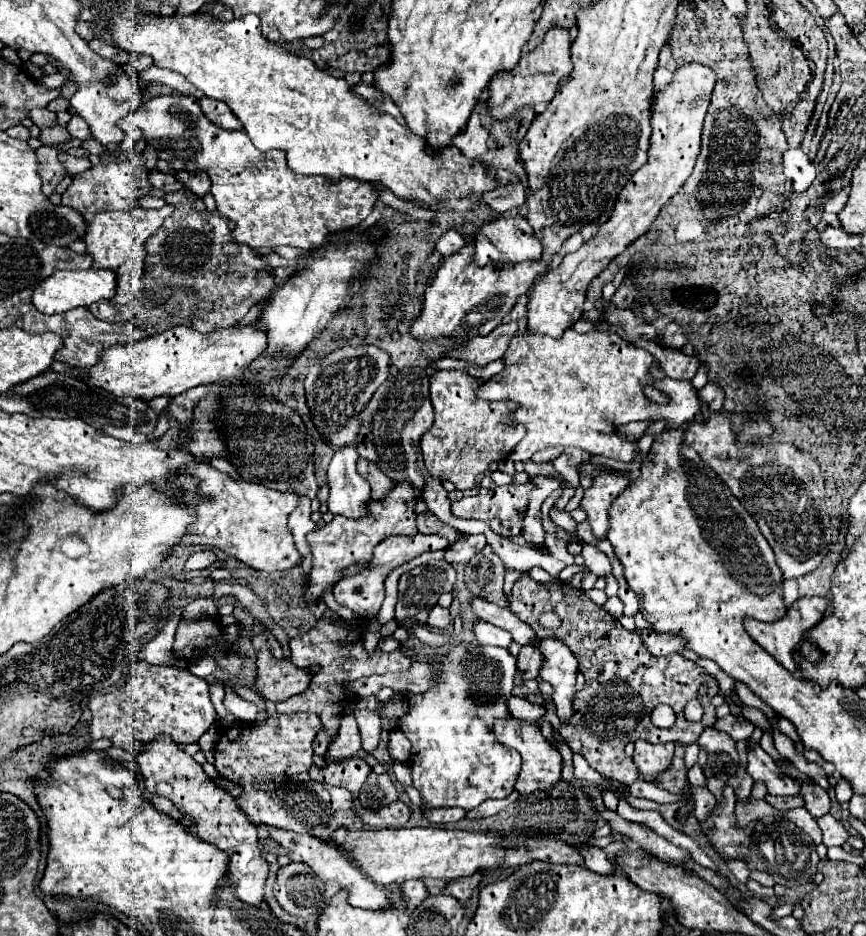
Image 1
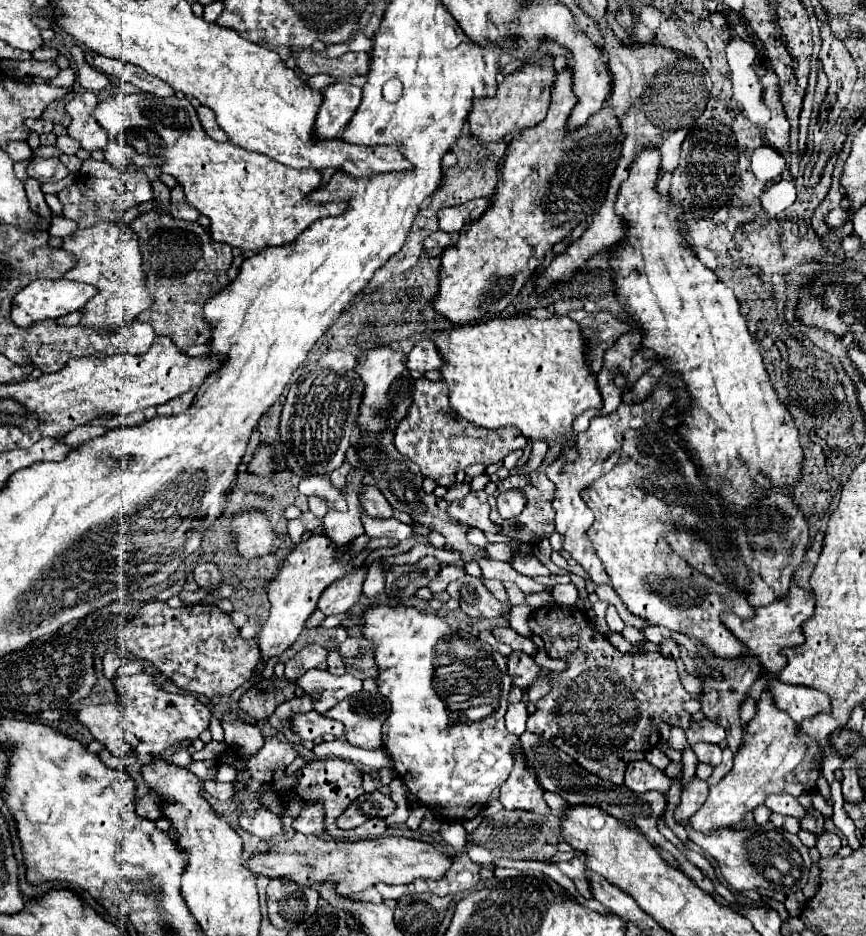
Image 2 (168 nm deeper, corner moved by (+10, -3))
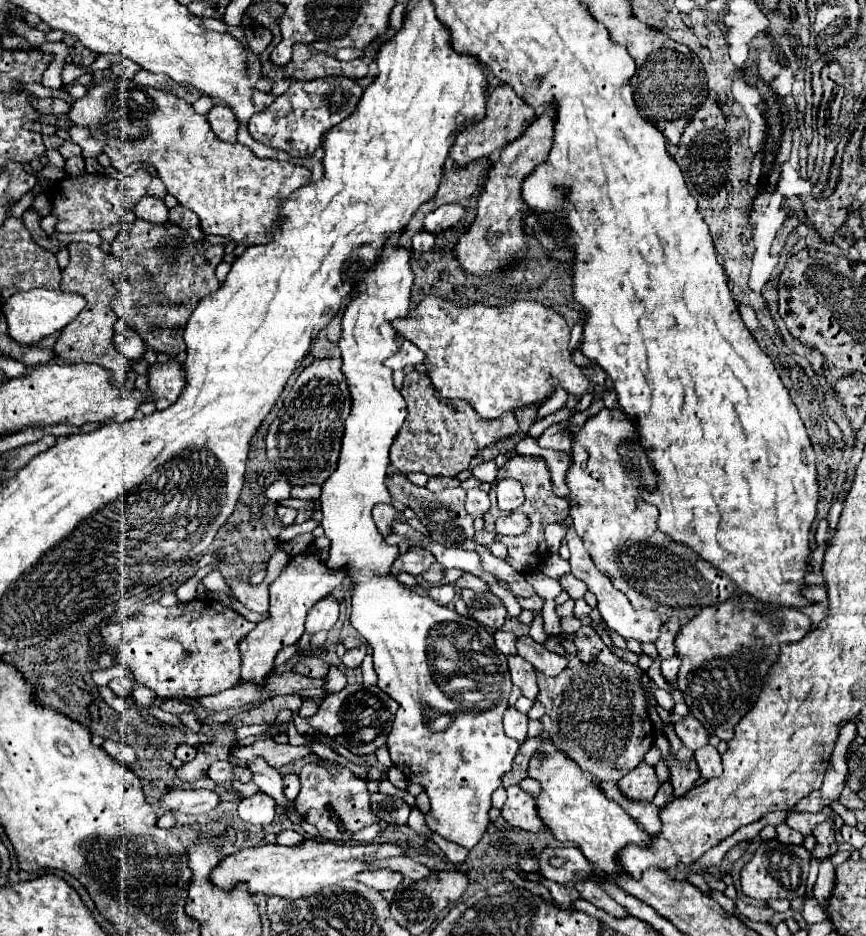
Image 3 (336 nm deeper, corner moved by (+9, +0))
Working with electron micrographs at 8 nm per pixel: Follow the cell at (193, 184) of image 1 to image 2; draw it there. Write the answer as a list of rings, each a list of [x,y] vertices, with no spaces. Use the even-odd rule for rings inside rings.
[[[175,186],[171,190],[171,204],[169,204],[169,214],[177,216],[177,218],[185,218],[185,220],[197,220],[199,218],[199,212],[193,210],[191,206],[185,204],[185,198],[183,198],[183,190],[179,190],[181,186]]]

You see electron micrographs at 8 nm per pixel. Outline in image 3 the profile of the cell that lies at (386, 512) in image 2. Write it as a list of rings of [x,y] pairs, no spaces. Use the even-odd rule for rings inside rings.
[[[378,503],[372,511],[372,517],[374,517],[374,523],[376,527],[380,529],[380,533],[386,537],[390,535],[390,525],[394,521],[394,515],[402,515],[394,505],[386,505],[386,503]]]

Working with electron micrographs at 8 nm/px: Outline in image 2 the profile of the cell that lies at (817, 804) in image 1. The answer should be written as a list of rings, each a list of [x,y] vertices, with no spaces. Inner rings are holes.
[[[807,810],[807,816],[801,820],[801,830],[807,830],[807,832],[813,832],[813,834],[823,834],[825,832],[825,818],[817,812],[817,810]]]

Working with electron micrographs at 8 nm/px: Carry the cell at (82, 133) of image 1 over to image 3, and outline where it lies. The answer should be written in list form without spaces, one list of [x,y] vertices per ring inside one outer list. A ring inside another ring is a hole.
[[[64,141],[64,143],[58,147],[58,151],[60,151],[60,155],[62,155],[64,159],[68,159],[68,157],[74,157],[74,155],[82,155],[82,149],[80,149],[80,145],[76,145],[74,141]]]

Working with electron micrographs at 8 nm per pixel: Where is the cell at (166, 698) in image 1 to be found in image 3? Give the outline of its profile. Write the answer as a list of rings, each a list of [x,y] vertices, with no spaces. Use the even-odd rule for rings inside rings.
[[[166,699],[162,703],[162,709],[174,715],[182,715],[182,713],[192,713],[192,705],[186,701],[178,701],[178,699]]]

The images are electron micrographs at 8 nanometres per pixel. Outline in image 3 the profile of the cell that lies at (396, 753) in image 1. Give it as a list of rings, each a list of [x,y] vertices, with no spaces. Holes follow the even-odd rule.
[[[272,739],[268,741],[256,741],[254,745],[246,745],[238,747],[233,745],[230,752],[239,759],[252,760],[256,755],[264,755],[268,765],[272,765],[274,769],[280,769],[288,763],[296,763],[296,761],[308,761],[314,757],[312,749],[308,745],[300,745],[300,747],[292,747],[292,745],[280,745]]]

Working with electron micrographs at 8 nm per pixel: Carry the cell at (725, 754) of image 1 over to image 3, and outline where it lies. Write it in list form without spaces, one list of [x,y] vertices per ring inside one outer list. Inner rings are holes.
[[[706,745],[702,749],[696,749],[694,751],[694,759],[698,761],[702,777],[712,779],[712,777],[718,777],[722,773],[722,755],[718,753],[716,747]]]

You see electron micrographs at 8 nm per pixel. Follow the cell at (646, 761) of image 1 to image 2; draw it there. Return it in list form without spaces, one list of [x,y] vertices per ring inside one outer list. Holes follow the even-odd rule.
[[[637,760],[637,762],[631,762],[627,766],[625,786],[637,794],[639,792],[651,792],[651,790],[665,794],[671,786],[671,780],[663,774],[663,770],[655,768],[647,760]]]

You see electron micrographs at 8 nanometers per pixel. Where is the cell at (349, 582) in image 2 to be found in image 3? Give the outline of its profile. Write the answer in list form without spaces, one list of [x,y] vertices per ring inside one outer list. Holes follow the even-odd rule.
[[[326,595],[308,613],[306,631],[308,633],[318,633],[322,629],[330,629],[338,621],[338,611],[340,611],[338,599],[334,595]]]

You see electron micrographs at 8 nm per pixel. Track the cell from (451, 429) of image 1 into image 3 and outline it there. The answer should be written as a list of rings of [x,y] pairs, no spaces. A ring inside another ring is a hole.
[[[412,371],[404,377],[404,387],[400,393],[406,399],[408,415],[390,447],[390,463],[402,473],[420,471],[430,477],[456,477],[460,471],[468,469],[478,451],[506,441],[518,431],[514,413],[506,413],[496,421],[484,421],[470,405],[464,405],[462,401],[444,401],[428,375],[418,371]]]

